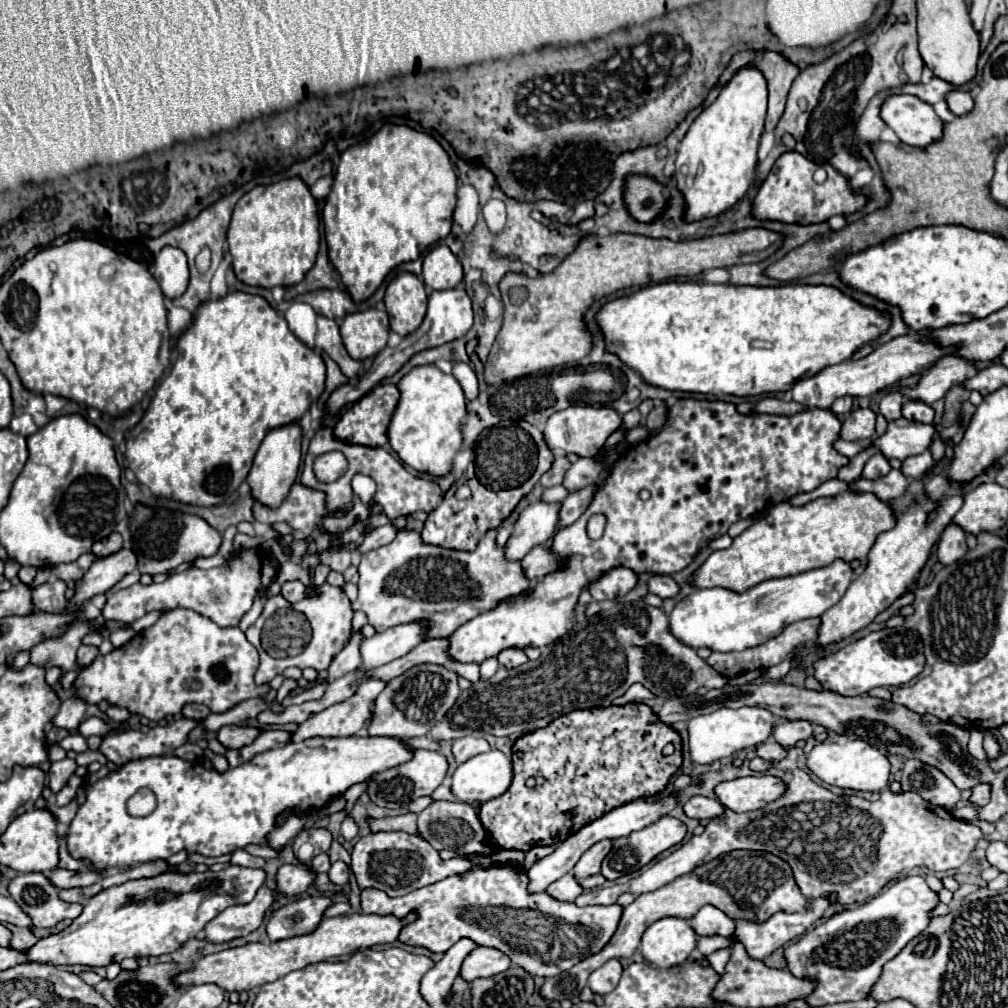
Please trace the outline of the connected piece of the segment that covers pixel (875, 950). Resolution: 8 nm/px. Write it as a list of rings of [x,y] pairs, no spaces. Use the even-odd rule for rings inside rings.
[[[907,876],[885,888],[869,902],[843,910],[805,932],[795,944],[785,948],[785,970],[789,970],[795,978],[811,978],[815,982],[815,990],[805,998],[811,1006],[863,1000],[879,980],[883,964],[897,956],[909,940],[927,928],[931,920],[929,914],[937,904],[937,892],[933,892],[921,876]]]

